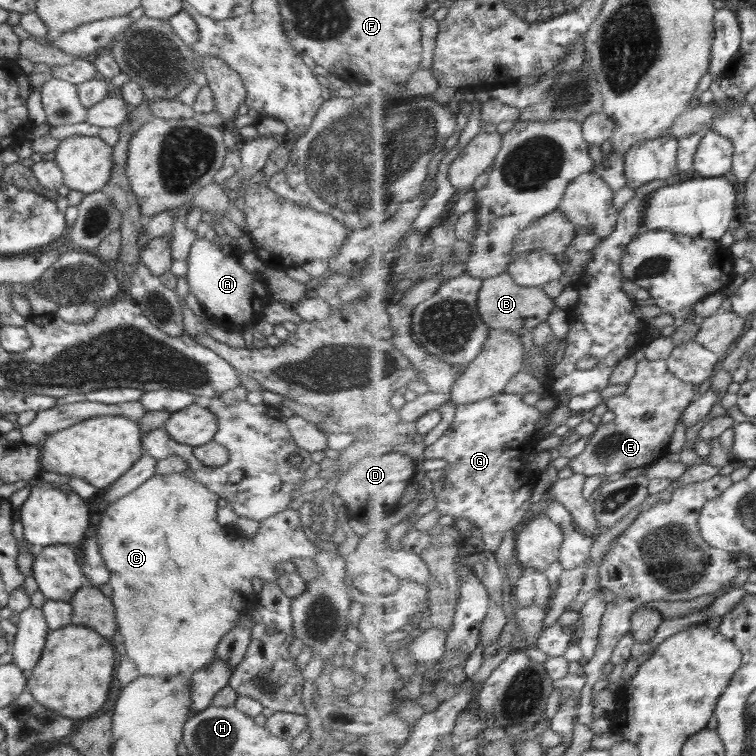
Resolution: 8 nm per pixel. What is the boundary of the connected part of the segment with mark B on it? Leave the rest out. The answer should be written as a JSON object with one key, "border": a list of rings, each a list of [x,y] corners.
{"border":[[[510,272],[487,279],[479,298],[481,315],[492,330],[513,330],[522,337],[531,333],[542,322],[548,322],[550,315],[557,307],[556,299],[551,297],[543,286],[519,285]]]}

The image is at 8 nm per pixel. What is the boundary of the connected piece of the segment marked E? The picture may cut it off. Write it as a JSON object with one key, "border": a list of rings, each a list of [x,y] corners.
{"border":[[[646,358],[639,364],[636,376],[628,384],[628,390],[624,394],[606,401],[600,391],[572,397],[569,408],[573,413],[590,411],[606,404],[616,414],[616,419],[600,425],[589,438],[585,451],[573,458],[568,466],[574,473],[586,477],[606,478],[613,474],[624,474],[634,468],[648,468],[661,461],[671,450],[670,444],[685,411],[703,395],[706,387],[678,378],[669,369],[667,360]]]}

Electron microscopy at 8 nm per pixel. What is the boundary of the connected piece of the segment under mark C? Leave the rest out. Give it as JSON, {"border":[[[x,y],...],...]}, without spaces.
{"border":[[[155,474],[153,478],[143,482],[136,490],[133,490],[126,496],[121,496],[118,500],[106,505],[106,514],[102,514],[100,520],[100,528],[98,528],[98,545],[100,554],[105,562],[106,568],[110,571],[108,584],[112,587],[112,604],[114,605],[114,616],[116,621],[117,634],[124,639],[123,647],[127,657],[134,663],[134,668],[138,670],[138,674],[142,677],[164,677],[172,678],[176,674],[180,676],[189,676],[196,670],[204,669],[216,657],[216,647],[220,639],[231,628],[238,624],[242,610],[242,596],[246,600],[252,602],[252,598],[256,600],[256,593],[251,586],[252,578],[260,578],[264,581],[276,583],[278,574],[274,572],[274,567],[286,560],[294,560],[294,558],[316,558],[319,549],[315,546],[303,532],[301,520],[298,510],[286,509],[274,516],[259,521],[260,528],[254,534],[253,538],[246,538],[236,529],[220,526],[216,520],[216,510],[218,510],[219,496],[216,496],[211,490],[205,488],[196,479],[188,478],[184,474],[164,474],[158,476]]]}

